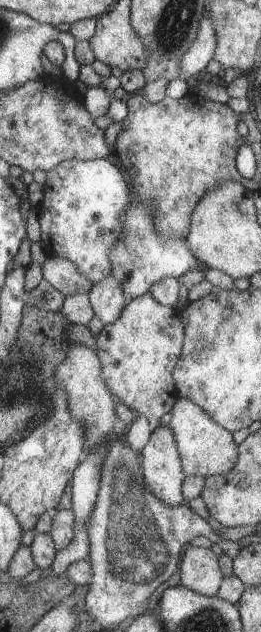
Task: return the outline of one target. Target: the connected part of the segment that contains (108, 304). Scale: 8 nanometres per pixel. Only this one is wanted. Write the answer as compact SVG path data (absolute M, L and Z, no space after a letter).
M113 275L93 284L87 295L94 315L104 325L114 323L129 303L122 291L122 284Z

